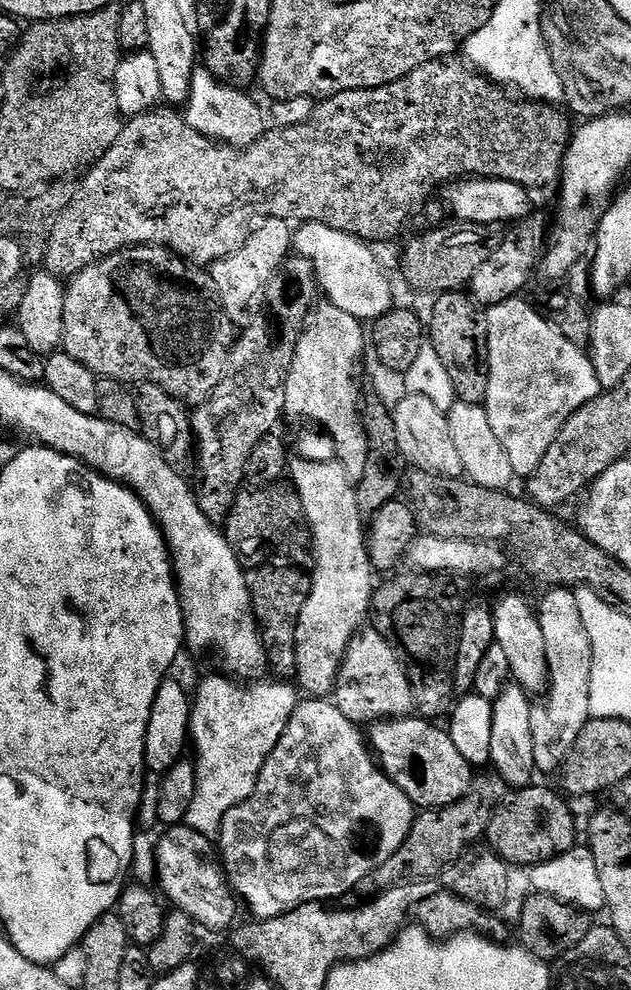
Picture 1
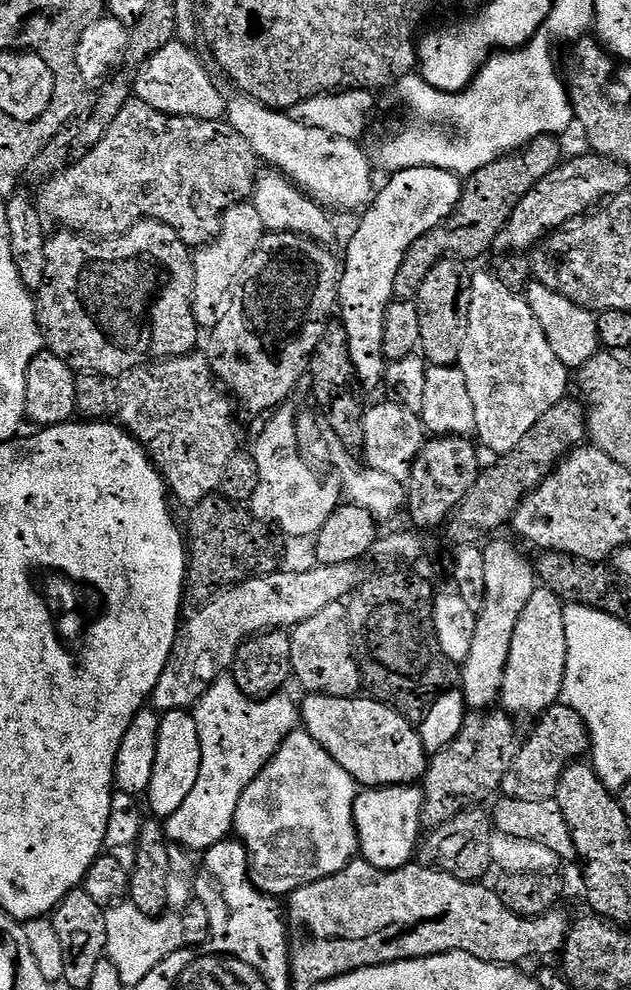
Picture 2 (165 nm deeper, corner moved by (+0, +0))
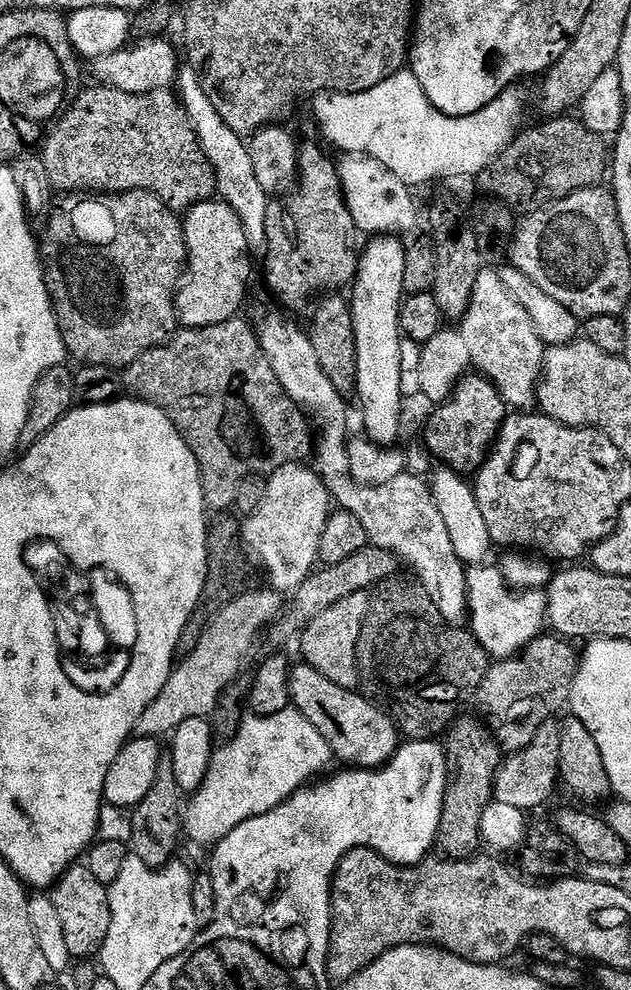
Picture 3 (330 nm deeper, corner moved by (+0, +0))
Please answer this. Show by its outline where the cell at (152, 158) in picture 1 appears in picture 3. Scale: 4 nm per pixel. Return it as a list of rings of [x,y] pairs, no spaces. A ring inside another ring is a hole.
[[[95,86],[96,88],[88,88],[76,101],[72,104],[72,109],[65,111],[63,115],[55,121],[56,129],[48,136],[48,141],[44,144],[44,152],[42,151],[42,159],[45,164],[46,174],[49,175],[49,181],[52,183],[53,189],[60,194],[93,194],[93,193],[121,193],[134,191],[136,189],[155,190],[160,199],[162,199],[169,208],[173,210],[187,210],[193,208],[196,204],[200,204],[204,200],[211,200],[214,196],[214,171],[211,162],[204,155],[200,143],[196,138],[193,124],[188,120],[188,115],[184,111],[181,101],[178,99],[177,93],[172,90],[161,90],[151,92],[150,94],[138,94],[131,97],[128,104],[116,104],[118,93],[115,88],[107,86]]]

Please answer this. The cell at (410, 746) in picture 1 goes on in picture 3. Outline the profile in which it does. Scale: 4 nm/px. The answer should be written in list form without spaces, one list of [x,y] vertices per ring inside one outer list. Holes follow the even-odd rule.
[[[305,662],[297,663],[291,669],[289,694],[294,707],[306,716],[307,721],[329,743],[333,757],[337,761],[345,760],[348,763],[345,765],[353,769],[383,768],[402,743],[400,729],[383,707],[335,685],[330,682],[330,678]]]

